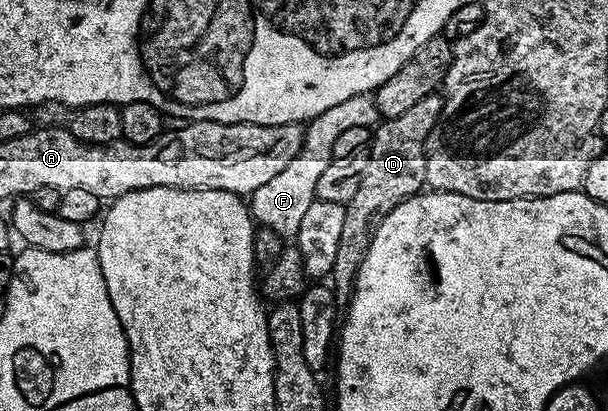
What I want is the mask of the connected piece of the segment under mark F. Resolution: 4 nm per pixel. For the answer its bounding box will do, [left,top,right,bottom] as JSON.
[248,94,379,240]

